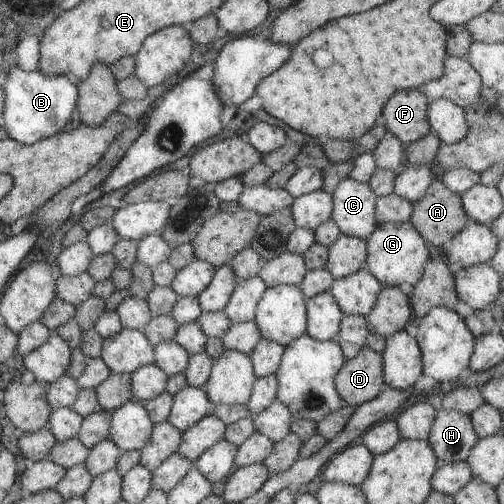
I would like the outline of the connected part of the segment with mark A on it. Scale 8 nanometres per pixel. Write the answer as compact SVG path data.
M434 178L425 194L412 203L407 221L427 244L439 247L444 247L469 223L461 206L460 195L447 190L441 181Z

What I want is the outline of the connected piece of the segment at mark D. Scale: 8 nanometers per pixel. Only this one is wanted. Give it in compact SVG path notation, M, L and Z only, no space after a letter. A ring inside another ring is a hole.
M363 347L353 358L344 360L333 376L333 386L344 402L356 407L371 400L381 388L381 355Z

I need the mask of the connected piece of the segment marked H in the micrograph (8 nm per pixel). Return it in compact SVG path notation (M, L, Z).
M443 408L435 410L435 418L426 439L439 467L465 461L469 450L477 442L469 415Z

